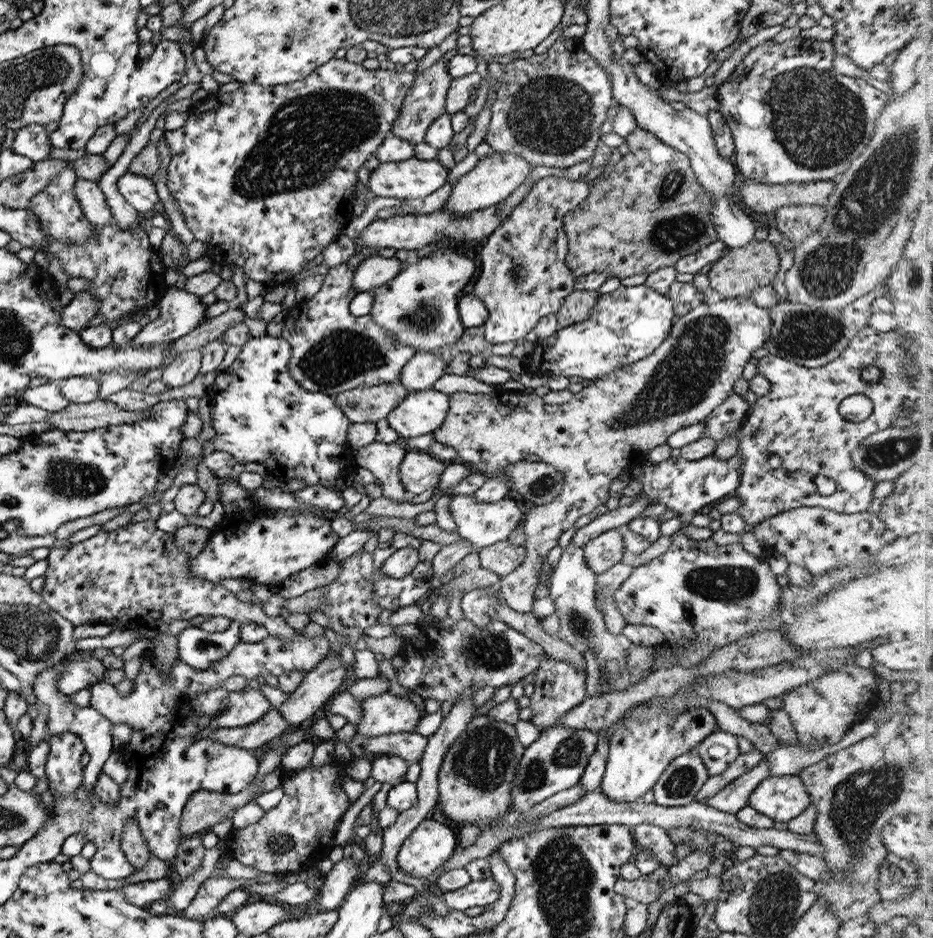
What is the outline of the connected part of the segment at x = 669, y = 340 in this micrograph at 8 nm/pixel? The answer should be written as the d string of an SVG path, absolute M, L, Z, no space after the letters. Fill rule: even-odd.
M733 297L730 299L721 299L713 301L706 301L705 303L699 303L694 305L687 313L683 314L682 317L675 318L672 321L671 330L667 338L653 350L649 356L626 364L621 369L617 369L615 372L610 372L608 375L597 377L591 380L590 385L583 387L581 391L575 393L570 399L567 399L563 403L553 404L544 403L544 400L535 395L532 391L506 391L501 388L493 388L493 391L486 394L469 394L463 391L448 394L448 409L446 410L443 422L435 429L431 431L435 442L440 442L445 446L450 446L456 452L457 461L463 464L472 464L476 466L476 470L479 473L486 474L487 476L493 476L497 474L497 471L501 471L508 464L519 462L527 458L527 454L535 454L539 461L550 464L562 474L563 485L559 495L549 502L547 505L538 505L527 510L527 514L524 514L522 522L522 533L524 534L524 549L526 550L526 556L522 565L511 571L510 574L506 574L500 577L497 582L498 594L500 599L507 604L517 613L527 613L532 610L532 602L534 601L534 590L538 581L538 572L543 566L543 559L554 546L557 545L558 537L564 531L572 528L573 524L577 521L577 518L585 516L594 512L598 506L605 504L608 499L608 489L614 478L617 478L619 474L631 471L635 465L632 460L637 460L639 454L642 457L647 456L647 452L656 446L666 444L666 440L680 428L701 422L704 418L715 408L718 404L721 404L723 400L732 392L732 386L735 384L735 380L742 374L743 367L748 363L751 358L751 352L764 346L765 339L768 337L771 317L769 316L768 310L759 308L749 297Z

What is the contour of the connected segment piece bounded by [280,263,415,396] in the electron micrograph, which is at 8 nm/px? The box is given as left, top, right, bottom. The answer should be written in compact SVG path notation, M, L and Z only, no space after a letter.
M345 263L329 267L323 277L321 287L311 298L303 301L303 308L301 308L301 302L295 304L295 318L291 313L291 318L283 320L280 337L286 340L291 347L287 363L289 376L307 392L320 392L327 396L334 396L338 392L352 388L395 383L403 365L415 351L414 348L402 347L402 344L394 343L391 334L387 334L382 326L375 324L371 315L355 317L349 313L349 302L358 292L351 284L353 272Z

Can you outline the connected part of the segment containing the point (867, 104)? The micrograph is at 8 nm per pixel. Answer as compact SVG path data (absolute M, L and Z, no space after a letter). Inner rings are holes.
M794 38L781 42L781 44L773 44L770 40L761 42L755 48L751 48L745 54L745 58L741 60L741 64L737 64L733 68L730 76L717 87L718 111L722 114L726 125L729 127L734 145L734 155L732 157L733 165L740 178L753 179L761 184L782 185L789 183L812 183L815 181L835 180L838 175L845 172L845 169L851 164L851 161L863 152L866 148L871 136L874 132L874 122L878 117L879 111L885 106L889 100L889 96L883 94L873 86L869 86L866 79L851 78L851 76L841 76L833 70L834 50L832 42L819 40L801 40Z

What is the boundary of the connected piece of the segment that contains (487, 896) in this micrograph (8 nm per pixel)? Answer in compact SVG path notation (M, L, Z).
M489 877L483 880L470 880L465 886L454 891L444 891L441 898L450 909L462 911L473 906L487 906L500 895L500 884Z

